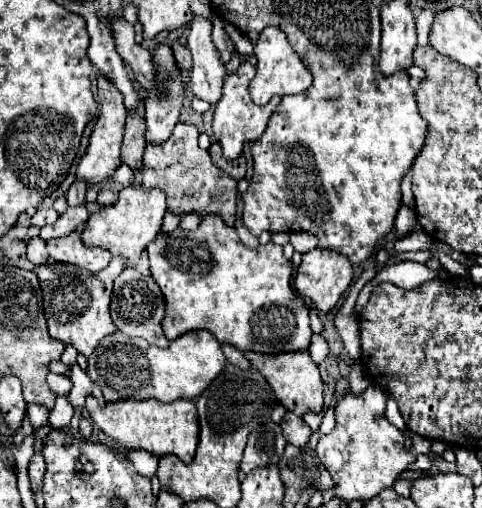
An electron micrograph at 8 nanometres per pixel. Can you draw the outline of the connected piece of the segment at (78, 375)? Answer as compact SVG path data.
M72 365L70 371L72 371L70 373L70 381L74 383L74 387L72 387L70 395L68 395L68 401L72 403L74 409L80 409L82 411L84 409L84 401L92 393L94 383L92 383L92 379L78 365Z

